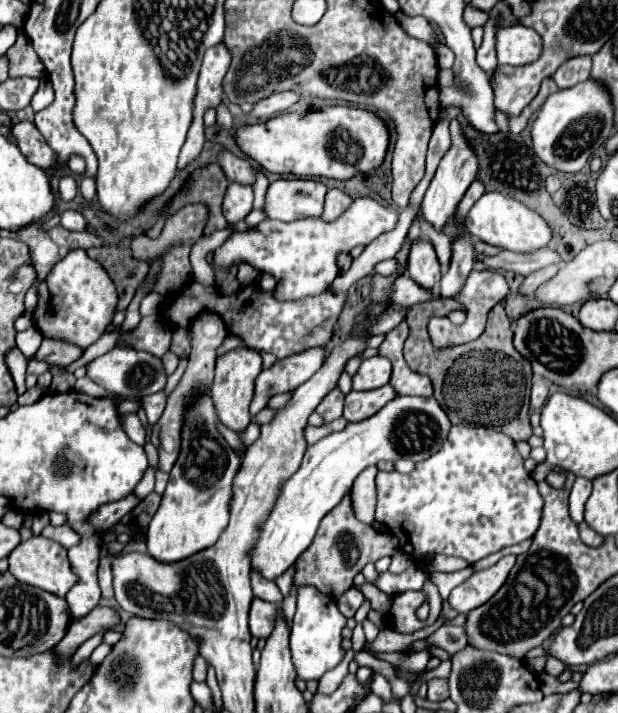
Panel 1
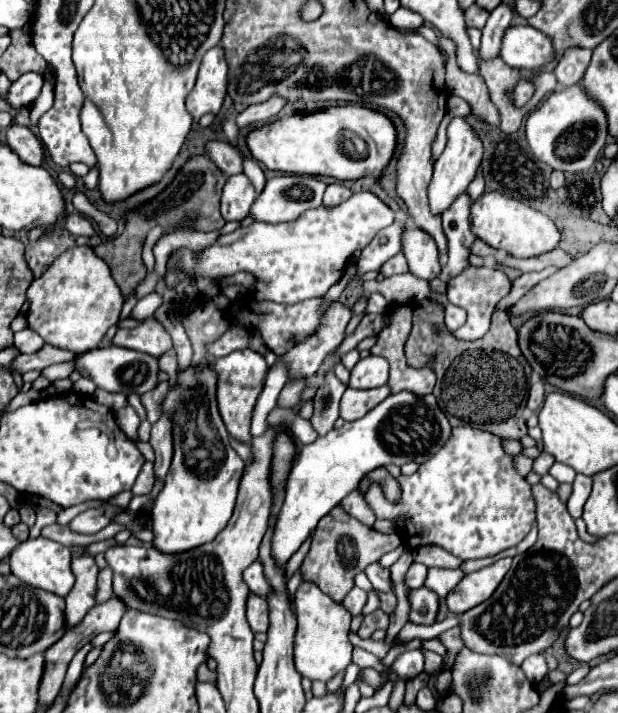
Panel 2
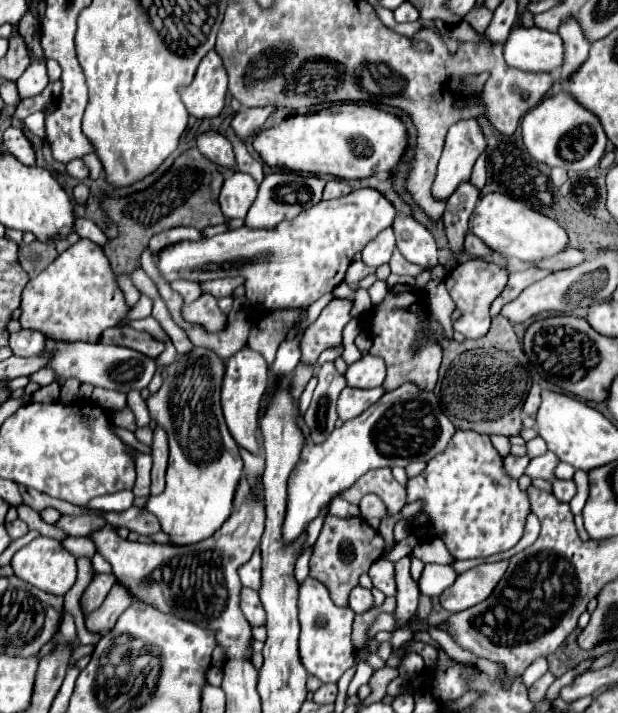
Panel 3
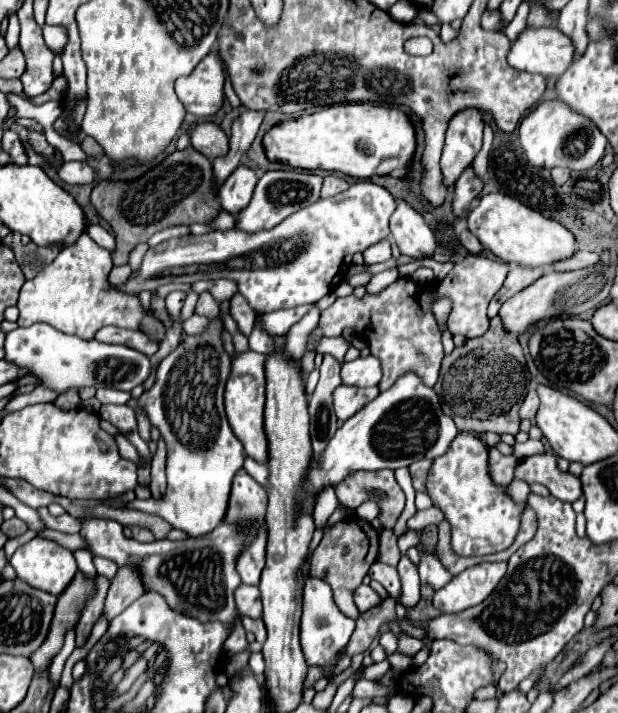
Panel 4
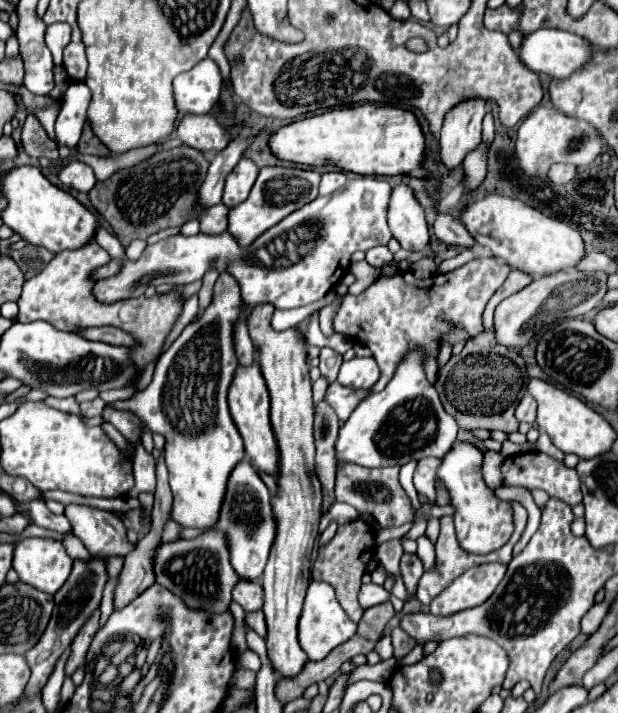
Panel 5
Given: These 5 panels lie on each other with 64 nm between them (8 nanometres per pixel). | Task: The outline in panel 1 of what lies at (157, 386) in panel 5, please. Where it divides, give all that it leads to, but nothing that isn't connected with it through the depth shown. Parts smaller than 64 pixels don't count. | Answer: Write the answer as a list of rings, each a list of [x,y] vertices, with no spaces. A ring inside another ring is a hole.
[[[210,396],[192,400],[192,406],[186,412],[180,458],[170,472],[170,482],[160,508],[148,526],[146,548],[158,562],[180,562],[214,546],[220,532],[228,524],[228,502],[232,498],[232,480],[240,468],[240,456],[218,434],[216,422],[218,418]]]

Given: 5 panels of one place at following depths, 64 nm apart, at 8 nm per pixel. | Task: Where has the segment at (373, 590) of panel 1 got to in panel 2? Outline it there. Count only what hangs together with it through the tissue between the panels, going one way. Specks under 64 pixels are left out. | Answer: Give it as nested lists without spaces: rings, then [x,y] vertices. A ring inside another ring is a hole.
[[[378,592],[378,598],[380,598],[380,610],[384,610],[386,614],[392,614],[394,608],[396,608],[396,596],[394,592]]]

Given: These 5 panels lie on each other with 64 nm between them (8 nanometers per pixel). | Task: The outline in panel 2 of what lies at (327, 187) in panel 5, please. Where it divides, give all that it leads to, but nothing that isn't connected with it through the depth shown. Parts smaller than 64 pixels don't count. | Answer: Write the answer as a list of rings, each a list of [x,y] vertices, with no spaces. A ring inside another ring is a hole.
[[[330,184],[326,188],[326,194],[324,194],[324,206],[328,206],[328,208],[338,206],[344,200],[348,200],[350,196],[352,196],[352,192],[346,186],[342,186],[342,184]]]

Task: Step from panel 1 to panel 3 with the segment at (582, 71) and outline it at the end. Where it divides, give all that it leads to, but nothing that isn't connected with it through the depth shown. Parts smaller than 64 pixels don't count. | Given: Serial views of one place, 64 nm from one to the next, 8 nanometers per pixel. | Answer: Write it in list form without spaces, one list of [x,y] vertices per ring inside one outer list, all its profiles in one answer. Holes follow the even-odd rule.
[[[568,20],[564,22],[564,26],[560,26],[560,38],[564,42],[564,64],[558,72],[558,78],[562,82],[566,82],[582,64],[584,60],[588,58],[588,50],[590,50],[590,44],[588,40],[584,38],[580,26],[576,26],[574,20]]]

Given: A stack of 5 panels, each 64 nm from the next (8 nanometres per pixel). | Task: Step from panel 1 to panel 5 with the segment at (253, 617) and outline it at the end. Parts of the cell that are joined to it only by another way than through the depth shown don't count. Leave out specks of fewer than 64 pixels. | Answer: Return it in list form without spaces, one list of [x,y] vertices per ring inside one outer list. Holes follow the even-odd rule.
[[[240,582],[232,590],[232,598],[244,608],[244,612],[258,612],[262,608],[262,596],[258,582]]]

